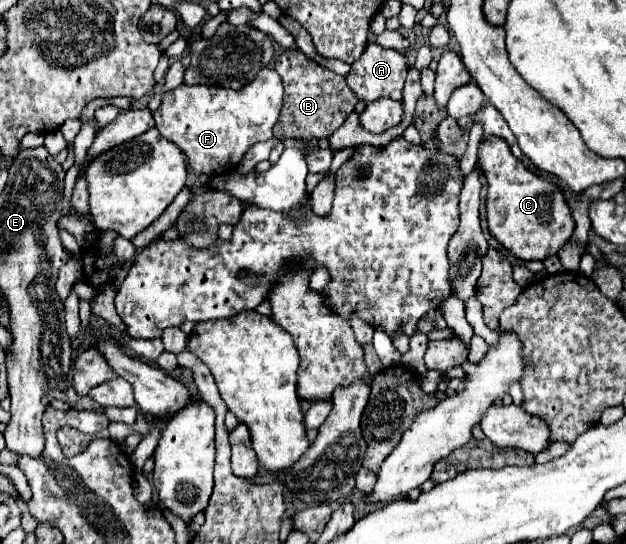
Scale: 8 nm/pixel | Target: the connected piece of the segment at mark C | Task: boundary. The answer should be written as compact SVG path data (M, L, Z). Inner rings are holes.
M484 140L478 152L478 166L488 182L486 218L490 234L520 260L546 260L556 256L574 232L574 218L562 190L528 170L502 140Z

